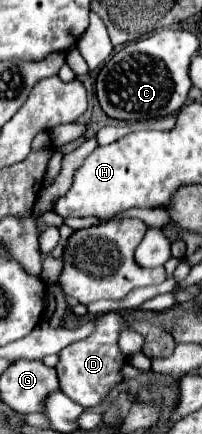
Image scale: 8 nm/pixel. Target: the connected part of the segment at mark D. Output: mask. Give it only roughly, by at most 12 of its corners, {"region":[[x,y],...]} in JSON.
{"region":[[121,314],[59,352],[59,388],[83,408],[123,382]]}

